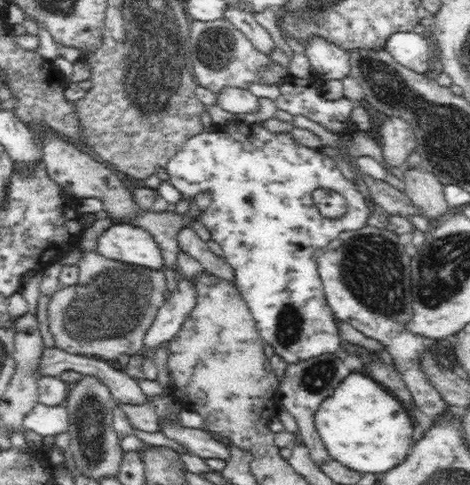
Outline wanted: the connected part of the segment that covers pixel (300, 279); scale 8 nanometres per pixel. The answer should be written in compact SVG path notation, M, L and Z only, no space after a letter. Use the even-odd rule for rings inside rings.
M231 121L228 125L224 125L222 131L214 131L214 133L199 133L193 138L190 138L174 157L168 161L168 175L170 175L169 183L172 183L174 188L184 195L184 199L192 199L196 193L210 189L212 199L206 211L200 215L200 220L205 224L206 231L211 234L211 239L214 243L218 243L218 247L222 248L223 258L226 263L232 267L235 273L233 285L240 292L244 298L246 305L250 308L255 321L255 326L259 331L259 336L273 347L275 354L282 357L286 363L298 363L302 359L317 358L324 353L334 355L340 349L340 337L338 337L338 329L334 323L335 315L332 315L332 310L328 307L324 288L320 279L319 271L317 270L317 259L321 257L322 253L326 251L327 247L333 239L336 239L346 231L357 231L367 226L369 217L371 216L370 208L364 200L362 193L358 191L356 185L353 185L342 173L340 169L336 169L336 164L332 158L323 155L320 150L310 149L304 145L298 145L297 142L288 135L288 133L270 133L266 128L258 127L258 125L244 125L242 121ZM320 189L332 190L344 196L347 203L347 212L339 218L326 218L320 213L320 210L314 205L312 194Z

